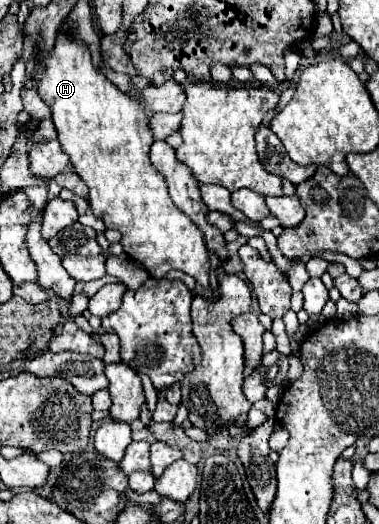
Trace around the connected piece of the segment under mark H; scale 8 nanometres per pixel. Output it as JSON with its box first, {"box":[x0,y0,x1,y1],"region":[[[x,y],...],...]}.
{"box":[38,33,210,289],"region":[[[58,33],[58,45],[52,53],[46,53],[46,57],[42,57],[42,63],[46,71],[40,75],[38,93],[52,109],[52,121],[62,151],[66,151],[74,171],[90,189],[88,201],[92,213],[104,221],[106,229],[118,229],[122,233],[120,243],[124,247],[124,253],[142,263],[150,277],[166,277],[168,271],[176,269],[192,275],[204,289],[210,289],[210,263],[204,237],[198,227],[170,201],[164,177],[152,167],[148,159],[148,151],[154,143],[154,137],[150,133],[148,115],[144,107],[138,103],[138,99],[132,99],[130,95],[122,93],[116,85],[112,85],[92,65],[90,51],[86,51],[84,45],[78,45],[78,41],[66,41],[62,33]]]}

